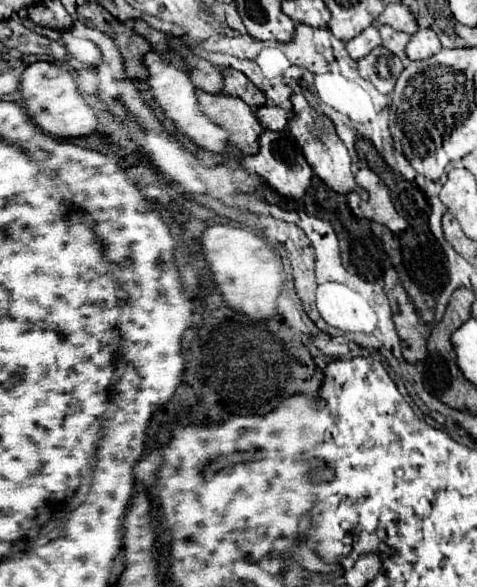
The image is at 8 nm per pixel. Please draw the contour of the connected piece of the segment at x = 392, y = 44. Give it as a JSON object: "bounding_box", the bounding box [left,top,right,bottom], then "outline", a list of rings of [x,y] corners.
{"bounding_box":[379,24,409,64],"outline":[[[379,24],[379,34],[381,34],[381,38],[383,38],[383,46],[385,46],[389,52],[393,52],[395,56],[399,56],[405,64],[409,64],[409,60],[405,58],[405,44],[409,42],[409,36],[403,34],[403,32],[393,30],[393,28],[387,26],[387,24]]]}

